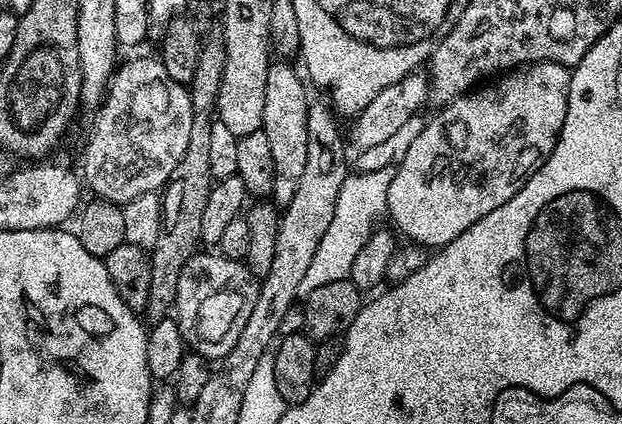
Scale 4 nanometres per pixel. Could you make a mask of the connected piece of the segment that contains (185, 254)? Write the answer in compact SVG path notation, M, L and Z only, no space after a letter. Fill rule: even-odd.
M222 37L204 41L203 51L197 60L197 72L189 83L191 103L193 104L193 129L189 131L189 148L181 156L181 164L173 168L171 181L162 191L163 219L157 244L150 250L151 276L149 278L149 300L145 303L146 321L154 324L172 313L177 296L177 280L185 264L201 246L201 212L205 212L205 203L213 185L209 168L209 136L212 119L216 117L219 85L225 69L225 50Z

